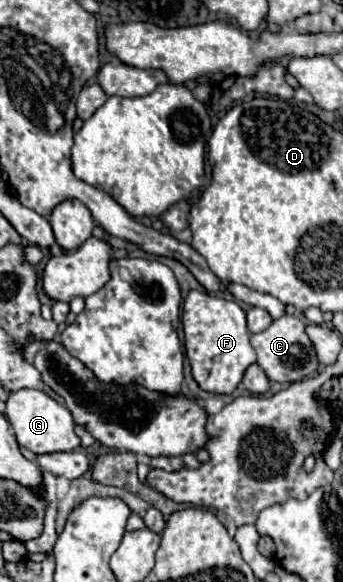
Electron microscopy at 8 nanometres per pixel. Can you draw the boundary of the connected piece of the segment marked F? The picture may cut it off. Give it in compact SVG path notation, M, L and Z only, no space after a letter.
M190 290L182 306L182 328L186 358L200 388L214 394L232 394L240 384L246 368L256 362L244 310L234 300Z

